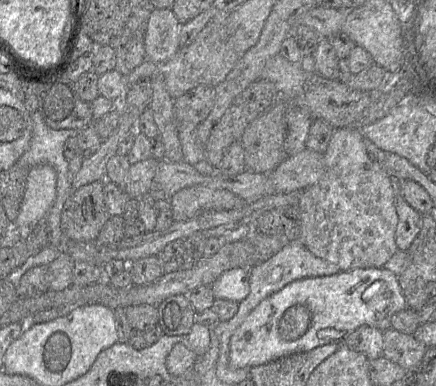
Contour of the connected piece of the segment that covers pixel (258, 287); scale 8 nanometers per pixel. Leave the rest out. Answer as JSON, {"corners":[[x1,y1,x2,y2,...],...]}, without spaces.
{"corners":[[293,240,286,244,282,250,271,257,269,260,252,267,250,272,250,293,241,302,235,315,240,320,232,327,233,333,242,324,251,311,256,308,264,299,280,291,291,282,303,278,330,276,340,272,340,268,310,252,301,240]]}

